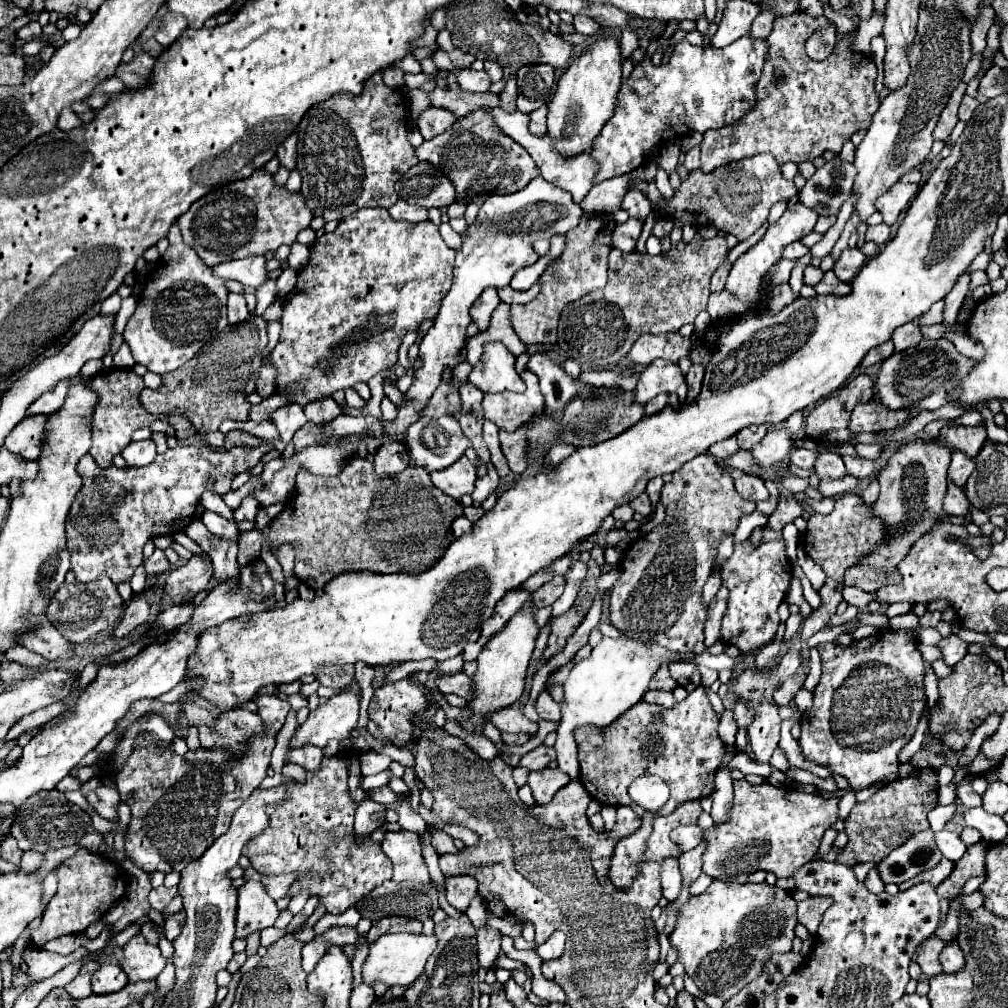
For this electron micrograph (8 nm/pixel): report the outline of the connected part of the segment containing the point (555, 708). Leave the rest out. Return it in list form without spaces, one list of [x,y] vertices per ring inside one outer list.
[[[543,691],[543,693],[539,695],[539,699],[537,699],[535,705],[537,705],[539,717],[549,719],[549,721],[553,721],[553,723],[559,721],[559,717],[561,717],[561,715],[559,715],[559,703],[555,703],[547,691]]]

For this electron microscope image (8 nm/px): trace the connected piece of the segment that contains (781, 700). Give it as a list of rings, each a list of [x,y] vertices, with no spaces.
[[[793,675],[793,677],[789,677],[789,679],[779,687],[779,691],[775,691],[773,699],[775,699],[779,705],[789,705],[789,701],[791,701],[793,695],[795,695],[795,691],[803,685],[805,677],[807,677],[807,675]]]

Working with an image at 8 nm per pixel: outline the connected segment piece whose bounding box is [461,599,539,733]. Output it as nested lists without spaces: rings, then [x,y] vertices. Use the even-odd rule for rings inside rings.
[[[531,599],[511,617],[511,621],[505,623],[505,627],[483,647],[481,655],[477,657],[477,673],[473,675],[475,681],[475,699],[471,701],[471,709],[475,711],[473,719],[469,721],[461,721],[461,725],[467,731],[473,733],[481,733],[481,725],[485,721],[485,715],[489,711],[497,711],[501,707],[509,707],[513,705],[521,693],[523,693],[523,685],[525,685],[525,673],[527,673],[527,665],[535,647],[535,639],[539,635],[539,625],[535,621],[535,609],[531,607]]]

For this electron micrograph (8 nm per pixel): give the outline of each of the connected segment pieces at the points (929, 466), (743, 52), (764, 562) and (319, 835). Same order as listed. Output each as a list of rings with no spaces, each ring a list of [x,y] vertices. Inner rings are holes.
[[[915,439],[897,449],[897,453],[887,461],[887,465],[877,473],[877,481],[881,485],[877,501],[871,505],[873,517],[881,519],[885,527],[883,545],[875,547],[867,555],[859,559],[853,567],[845,571],[845,587],[859,587],[863,591],[877,591],[883,583],[873,579],[873,573],[867,573],[863,565],[879,565],[887,569],[895,569],[901,563],[913,543],[931,533],[935,525],[939,525],[939,513],[943,511],[943,497],[947,491],[947,467],[951,461],[951,451],[937,441]]]
[[[751,33],[723,49],[695,47],[687,39],[681,39],[675,43],[667,65],[653,65],[649,59],[635,65],[617,95],[615,115],[595,137],[591,149],[591,155],[599,161],[597,183],[637,169],[643,163],[645,151],[665,145],[667,139],[681,137],[683,125],[705,133],[707,129],[719,129],[739,121],[757,103],[755,87],[767,49],[767,41],[755,39]]]
[[[763,529],[759,547],[753,547],[749,539],[737,543],[731,559],[721,569],[723,585],[729,589],[729,603],[721,623],[721,639],[729,645],[735,645],[741,653],[755,653],[759,647],[771,643],[779,627],[777,607],[787,595],[791,577],[791,563],[785,555],[781,533]]]
[[[341,755],[325,757],[321,769],[317,773],[307,773],[303,785],[291,783],[289,799],[269,811],[269,827],[259,837],[253,837],[247,843],[243,855],[251,861],[253,869],[259,871],[261,875],[299,871],[299,879],[289,889],[291,895],[297,895],[301,889],[309,889],[311,895],[321,897],[321,903],[327,907],[327,913],[335,913],[335,915],[343,913],[349,907],[353,907],[363,895],[375,889],[379,883],[391,879],[391,861],[383,855],[381,847],[369,841],[369,837],[361,839],[357,845],[353,833],[353,813],[355,813],[355,803],[347,789],[347,761]]]

